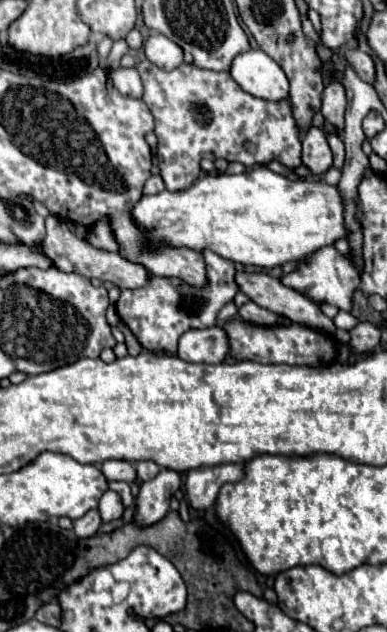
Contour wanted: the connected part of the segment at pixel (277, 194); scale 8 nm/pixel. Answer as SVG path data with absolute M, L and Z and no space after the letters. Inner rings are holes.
M254 167L252 171L240 175L204 175L204 179L198 179L186 191L162 191L158 195L144 195L136 203L132 217L146 229L148 237L156 245L166 243L172 247L190 247L194 251L212 249L216 255L234 263L264 269L284 265L288 261L308 261L310 255L320 247L334 245L334 241L348 237L344 225L344 199L338 193L338 187L322 181L292 181L266 167Z

